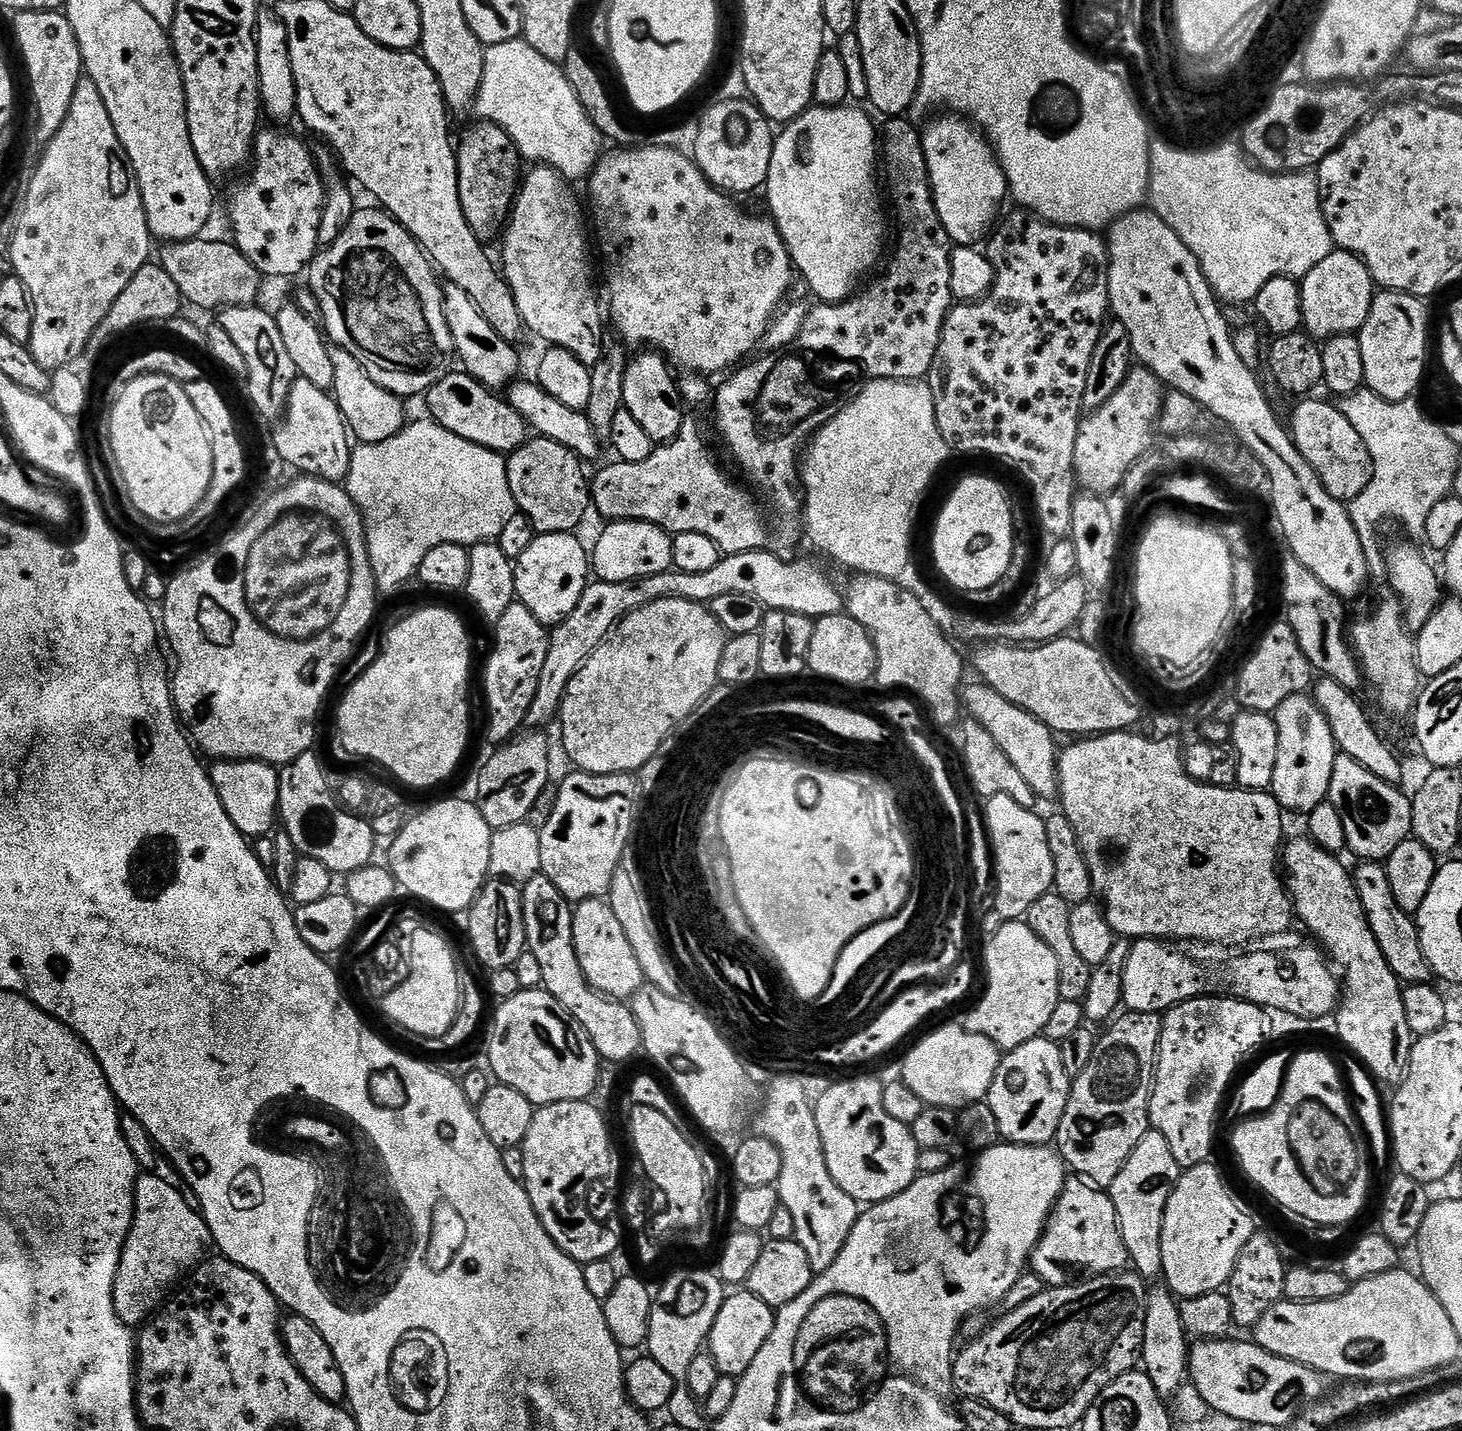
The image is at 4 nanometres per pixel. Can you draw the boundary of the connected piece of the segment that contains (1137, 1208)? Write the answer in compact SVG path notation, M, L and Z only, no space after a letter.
M1150 1130L1142 1138L1142 1142L1138 1142L1138 1146L1134 1146L1134 1154L1130 1154L1130 1158L1126 1158L1126 1166L1122 1166L1118 1178L1114 1178L1110 1195L1114 1202L1114 1210L1118 1218L1118 1226L1122 1234L1122 1242L1128 1251L1128 1258L1131 1267L1137 1276L1144 1277L1145 1281L1159 1277L1162 1273L1162 1222L1164 1221L1164 1211L1170 1202L1170 1194L1174 1190L1174 1186L1180 1181L1180 1173L1182 1169L1178 1161L1174 1158L1173 1152L1170 1150L1170 1142L1166 1142L1166 1138L1162 1138L1162 1134L1155 1130Z

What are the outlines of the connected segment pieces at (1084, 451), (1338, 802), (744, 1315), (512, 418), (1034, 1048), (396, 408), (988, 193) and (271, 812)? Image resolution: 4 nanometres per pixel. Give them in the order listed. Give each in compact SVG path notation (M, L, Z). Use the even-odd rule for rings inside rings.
M1136 366L1104 406L1089 411L1079 421L1074 466L1079 487L1085 493L1108 498L1123 485L1130 466L1152 451L1158 440L1158 421L1165 395L1166 388L1160 379L1147 368Z
M1343 754L1337 755L1334 762L1334 774L1330 774L1330 790L1328 791L1327 803L1334 806L1334 810L1338 810L1338 815L1342 817L1342 827L1346 830L1346 842L1348 843L1347 851L1353 852L1361 861L1387 861L1390 854L1394 854L1394 850L1398 850L1398 846L1402 846L1402 842L1412 836L1412 801L1409 793L1399 792L1401 789L1394 784L1382 782L1382 778L1378 778L1374 774L1370 774L1370 770L1366 770L1366 766L1358 766L1358 762L1354 762L1354 758Z
M736 1290L733 1294L725 1295L722 1306L718 1310L718 1318L714 1318L714 1326L708 1335L706 1350L714 1358L721 1376L744 1376L746 1370L750 1370L750 1365L754 1362L754 1357L758 1355L758 1350L766 1346L770 1338L770 1330L774 1330L776 1312L762 1302L754 1294L746 1290Z
M463 370L449 371L436 385L428 389L427 415L446 430L458 434L458 438L466 438L466 442L474 442L492 452L510 454L515 448L521 448L529 439L530 429L523 418L508 405L507 399L500 400L495 391L479 384L473 376Z
M1037 1038L1018 1046L1012 1052L1004 1052L998 1070L994 1074L994 1082L990 1086L986 1103L994 1110L994 1119L998 1121L1001 1137L1010 1144L1030 1146L1048 1146L1055 1141L1056 1131L1062 1122L1062 1114L1066 1114L1066 1102L1072 1089L1072 1080L1066 1074L1066 1066L1062 1066L1062 1054L1059 1043L1055 1040Z
M335 346L329 347L328 353L334 362L334 386L330 392L342 410L349 433L362 444L377 444L386 442L386 438L394 438L394 434L403 430L406 423L405 401L390 390L378 386L378 382L366 374L354 354Z
M955 114L937 116L940 117L922 128L934 206L953 245L976 246L980 244L980 239L983 241L993 231L1001 215L1000 207L1003 206L1004 199L1009 199L1008 179L996 161L992 145L977 125Z
M222 760L213 765L210 775L214 790L218 790L218 798L222 798L222 806L226 806L230 822L234 822L240 833L249 838L269 835L278 824L279 771L273 765L265 764L263 760Z

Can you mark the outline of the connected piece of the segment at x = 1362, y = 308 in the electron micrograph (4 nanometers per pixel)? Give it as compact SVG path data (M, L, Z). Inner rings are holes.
M1339 250L1322 258L1322 262L1318 262L1310 274L1302 277L1299 286L1302 294L1303 331L1320 342L1332 336L1359 333L1370 314L1372 297L1378 291L1366 262L1353 252Z

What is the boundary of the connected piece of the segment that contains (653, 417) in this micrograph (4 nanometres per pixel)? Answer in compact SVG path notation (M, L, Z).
M644 350L641 356L633 355L628 361L626 382L622 386L624 408L650 434L650 438L657 445L667 444L682 430L686 419L684 407L686 401L680 394L680 385L673 369L661 353L655 350Z

